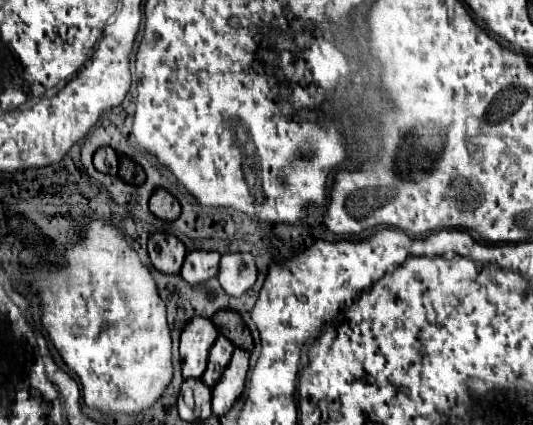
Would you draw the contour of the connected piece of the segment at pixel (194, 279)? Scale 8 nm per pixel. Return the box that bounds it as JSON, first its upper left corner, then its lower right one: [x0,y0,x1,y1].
[181,251,219,285]

